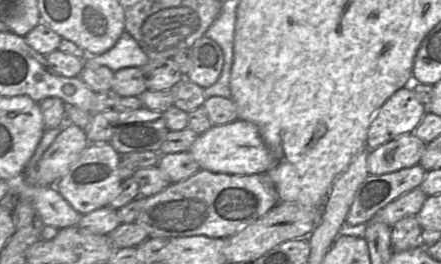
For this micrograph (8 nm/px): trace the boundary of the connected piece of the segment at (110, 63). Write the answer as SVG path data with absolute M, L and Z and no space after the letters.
M125 31L110 50L98 55L89 55L84 61L84 66L106 66L117 71L126 67L143 67L148 62L147 54L137 41Z

